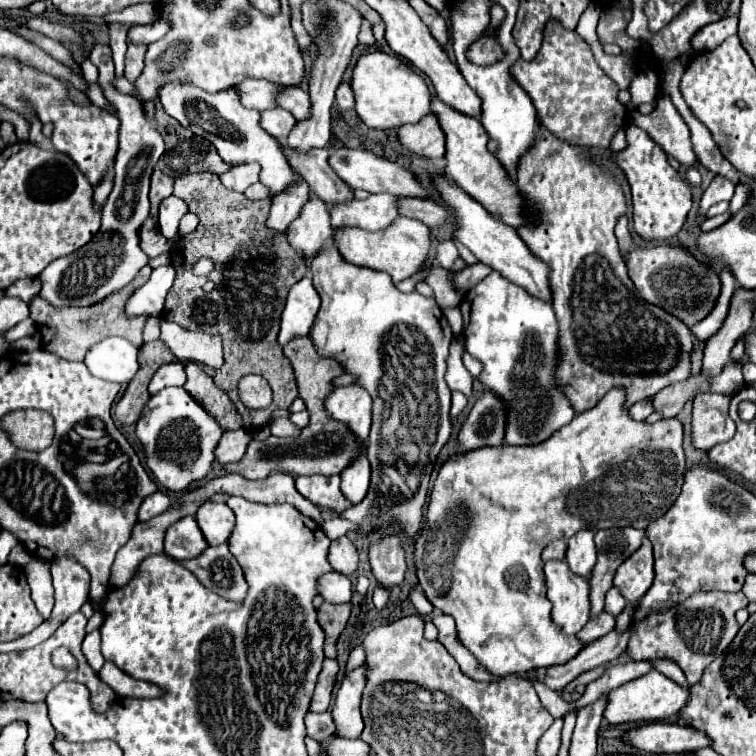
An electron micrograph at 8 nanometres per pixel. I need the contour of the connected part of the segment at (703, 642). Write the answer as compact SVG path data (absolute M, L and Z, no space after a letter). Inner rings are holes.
M742 591L694 593L694 597L688 597L684 605L674 605L674 609L666 613L652 613L650 617L636 621L630 633L626 653L632 661L644 661L644 659L656 659L656 657L674 659L684 671L686 681L690 685L698 683L702 677L702 671L714 661L714 657L718 657L730 645L730 641L738 633L740 627L734 621L734 613L746 605L748 601Z

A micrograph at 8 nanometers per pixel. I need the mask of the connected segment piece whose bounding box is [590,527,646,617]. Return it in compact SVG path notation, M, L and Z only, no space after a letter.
M612 527L596 533L598 563L594 565L590 577L590 617L596 617L604 611L604 595L612 587L616 569L642 545L644 537L644 529L634 527Z

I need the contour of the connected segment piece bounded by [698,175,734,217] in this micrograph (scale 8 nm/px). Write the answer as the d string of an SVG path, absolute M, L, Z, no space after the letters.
M716 175L710 183L710 187L704 191L702 195L702 201L700 201L700 209L698 209L698 215L700 217L706 217L706 211L708 207L712 207L714 203L720 203L720 201L730 201L734 193L734 183L728 181L726 177L722 175Z

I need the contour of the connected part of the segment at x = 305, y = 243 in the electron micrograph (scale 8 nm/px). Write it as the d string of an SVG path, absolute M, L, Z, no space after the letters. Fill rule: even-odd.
M310 197L300 217L290 225L288 243L304 257L306 263L310 263L312 257L322 251L326 239L330 237L332 229L328 207L318 197Z

